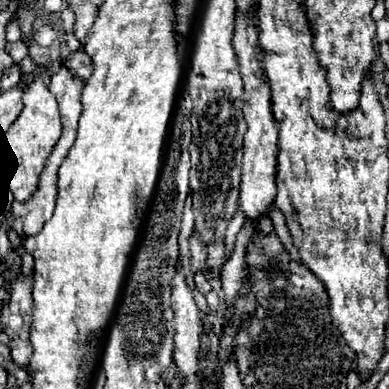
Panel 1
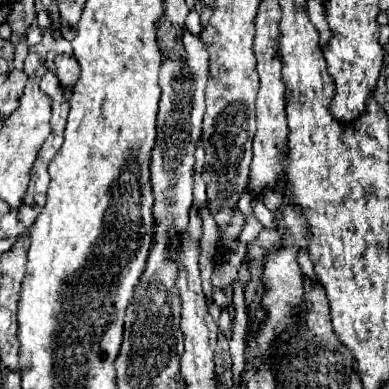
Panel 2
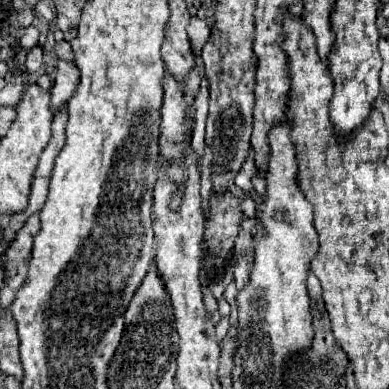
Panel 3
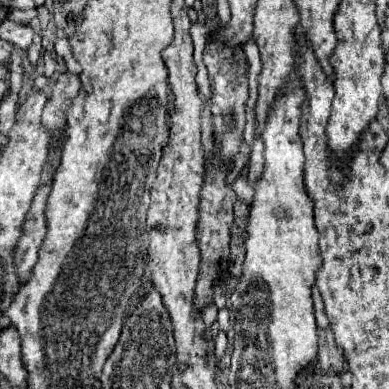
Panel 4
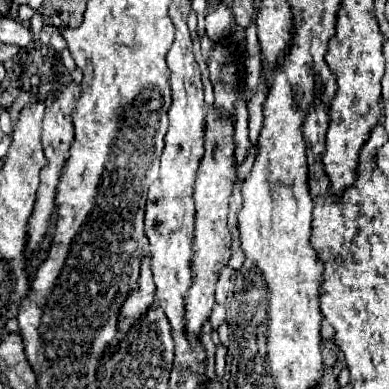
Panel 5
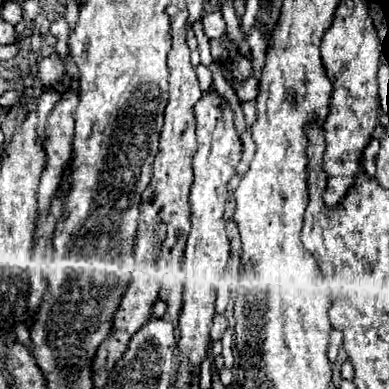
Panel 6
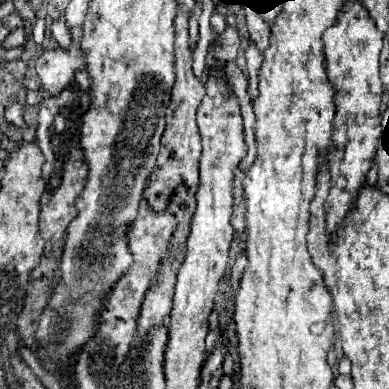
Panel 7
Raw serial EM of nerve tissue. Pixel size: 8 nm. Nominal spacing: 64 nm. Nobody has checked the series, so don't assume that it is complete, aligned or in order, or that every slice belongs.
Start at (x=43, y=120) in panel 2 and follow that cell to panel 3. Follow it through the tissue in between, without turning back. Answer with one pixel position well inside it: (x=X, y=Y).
(x=12, y=168)

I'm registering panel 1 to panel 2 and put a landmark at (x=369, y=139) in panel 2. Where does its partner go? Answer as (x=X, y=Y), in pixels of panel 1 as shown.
(x=364, y=138)

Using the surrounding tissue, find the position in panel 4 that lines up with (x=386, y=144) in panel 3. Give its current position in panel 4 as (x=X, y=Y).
(x=386, y=144)

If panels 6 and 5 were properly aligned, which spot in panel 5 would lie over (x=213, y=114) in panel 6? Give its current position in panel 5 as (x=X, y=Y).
(x=217, y=114)

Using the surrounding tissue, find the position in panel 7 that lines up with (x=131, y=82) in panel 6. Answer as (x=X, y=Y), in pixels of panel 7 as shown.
(x=135, y=82)

